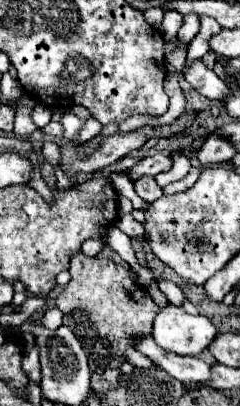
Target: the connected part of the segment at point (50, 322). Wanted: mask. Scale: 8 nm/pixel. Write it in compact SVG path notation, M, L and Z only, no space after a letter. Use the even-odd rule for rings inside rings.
M50 308L44 312L42 316L42 326L46 326L48 330L54 330L54 328L60 328L62 326L62 312L58 308Z

